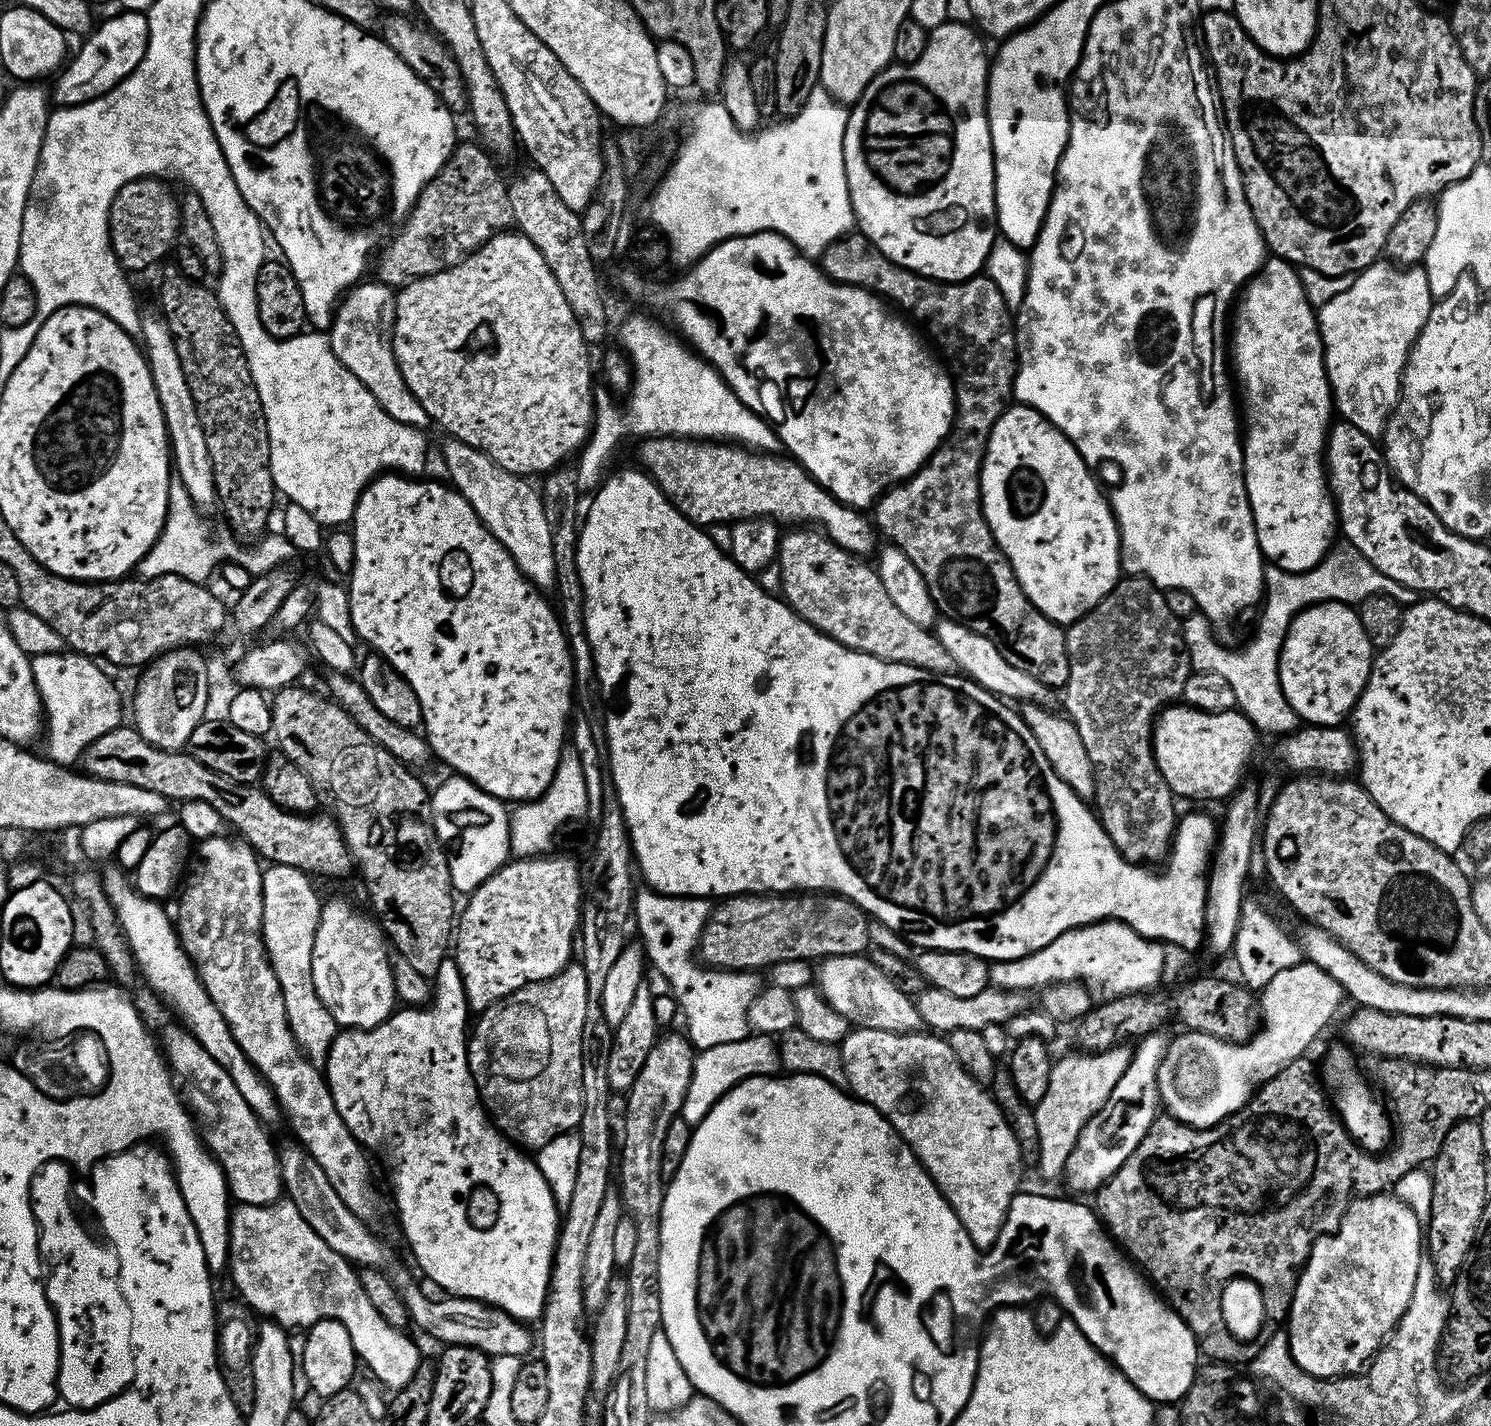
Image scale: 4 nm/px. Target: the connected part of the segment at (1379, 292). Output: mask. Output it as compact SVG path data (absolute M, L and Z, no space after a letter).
M1377 262L1359 273L1348 290L1343 290L1318 308L1328 385L1332 387L1332 403L1341 421L1348 421L1370 437L1383 437L1384 427L1400 400L1402 377L1409 367L1408 355L1413 355L1421 339L1420 331L1432 316L1432 303L1434 297L1423 266Z

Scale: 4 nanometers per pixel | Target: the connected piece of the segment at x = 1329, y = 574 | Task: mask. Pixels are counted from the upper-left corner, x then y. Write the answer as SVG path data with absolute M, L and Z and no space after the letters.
M1347 542L1339 544L1308 572L1284 572L1275 566L1265 567L1265 593L1262 597L1263 607L1259 609L1260 621L1256 624L1252 641L1245 648L1227 648L1219 644L1212 633L1212 621L1204 616L1188 616L1182 621L1192 671L1222 674L1222 678L1230 682L1230 690L1234 690L1236 708L1248 717L1257 733L1269 732L1275 738L1283 738L1298 727L1296 711L1290 706L1280 685L1280 648L1284 645L1292 619L1303 608L1309 608L1312 604L1325 604L1328 600L1339 600L1342 604L1356 606L1371 596L1389 596L1401 606L1407 606L1417 604L1422 598L1421 593L1376 570L1354 545Z

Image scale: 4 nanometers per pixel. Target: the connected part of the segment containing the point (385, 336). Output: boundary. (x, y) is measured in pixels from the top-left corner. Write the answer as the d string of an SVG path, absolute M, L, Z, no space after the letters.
M376 280L370 282L361 283L349 291L337 309L336 319L328 334L331 349L334 350L335 357L366 386L366 390L374 395L379 405L395 421L425 429L431 425L431 420L422 404L406 386L405 379L398 370L396 355L393 354L398 303L395 289Z

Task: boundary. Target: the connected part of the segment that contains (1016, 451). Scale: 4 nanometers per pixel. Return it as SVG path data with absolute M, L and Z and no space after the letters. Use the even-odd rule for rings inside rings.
M1017 403L1010 406L998 422L994 422L980 471L980 505L984 508L984 517L998 546L1006 554L1030 602L1034 602L1046 618L1061 626L1072 624L1098 606L1098 602L1102 602L1102 598L1106 598L1106 594L1110 594L1122 578L1120 528L1116 525L1116 515L1112 512L1109 497L1100 493L1092 472L1093 469L1080 457L1072 440L1066 438L1066 434L1053 426L1037 408ZM1019 468L1029 468L1040 478L1036 492L1025 494L1025 508L1021 516L1012 509L1011 488L1012 475Z

